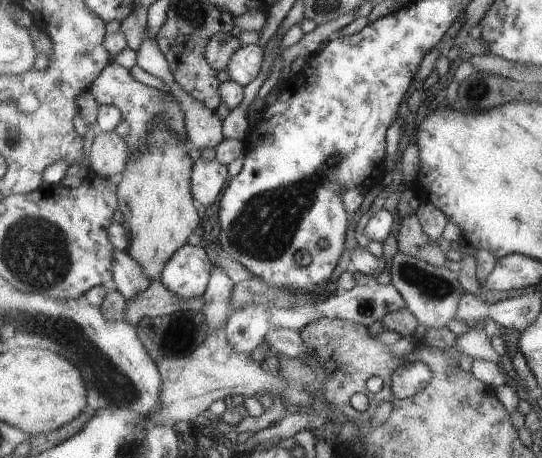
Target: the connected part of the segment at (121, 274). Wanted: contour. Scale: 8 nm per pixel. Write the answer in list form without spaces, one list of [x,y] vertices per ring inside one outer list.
[[[115,248],[114,250],[114,285],[127,300],[140,296],[152,286],[152,278],[146,274],[144,266],[140,266],[132,254]]]

